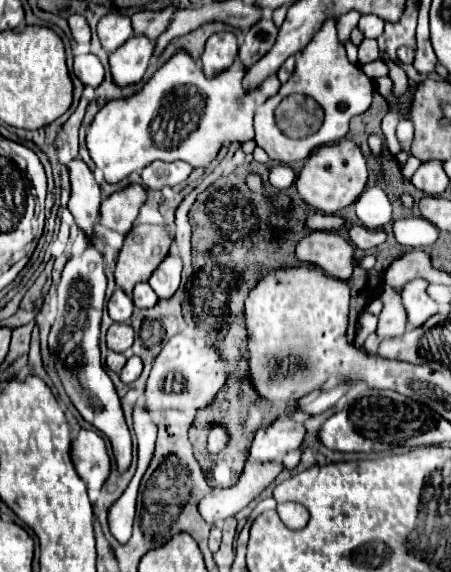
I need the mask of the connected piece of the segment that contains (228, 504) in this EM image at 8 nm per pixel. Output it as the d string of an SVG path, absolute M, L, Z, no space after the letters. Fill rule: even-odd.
M248 457L242 477L234 487L222 489L222 491L210 491L198 503L198 511L202 519L210 525L216 525L236 515L250 501L254 501L270 483L274 483L274 479L282 471L284 471L284 465L278 461L256 461Z

